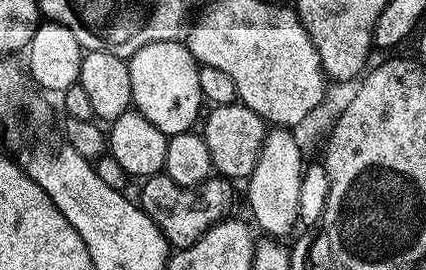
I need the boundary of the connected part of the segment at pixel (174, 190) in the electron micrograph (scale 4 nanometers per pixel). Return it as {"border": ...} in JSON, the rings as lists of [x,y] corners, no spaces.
{"border":[[[162,172],[153,174],[140,183],[141,211],[156,224],[161,234],[169,241],[170,247],[185,250],[195,244],[217,222],[226,217],[225,209],[233,198],[233,190],[228,181],[220,176],[210,176],[205,179],[200,188],[179,186]]]}

